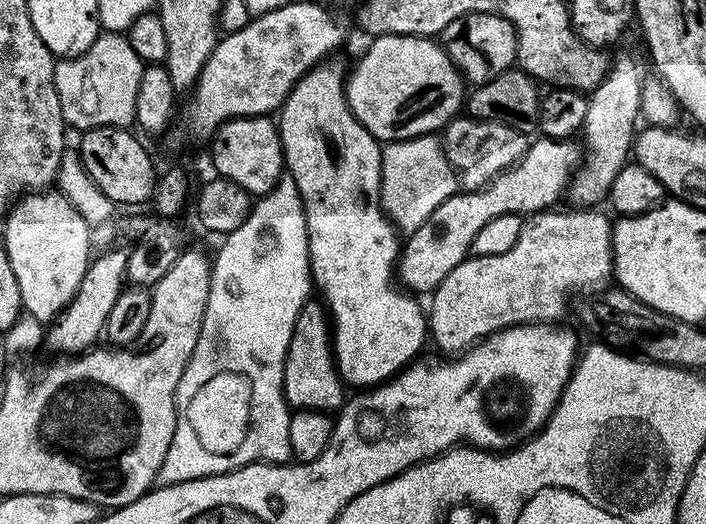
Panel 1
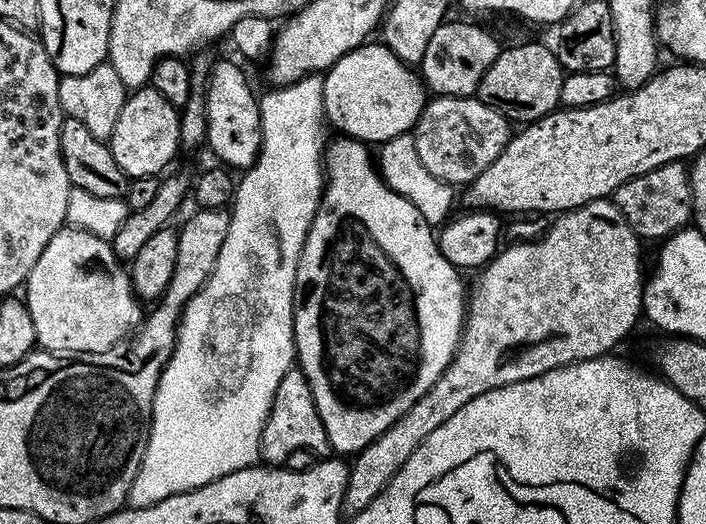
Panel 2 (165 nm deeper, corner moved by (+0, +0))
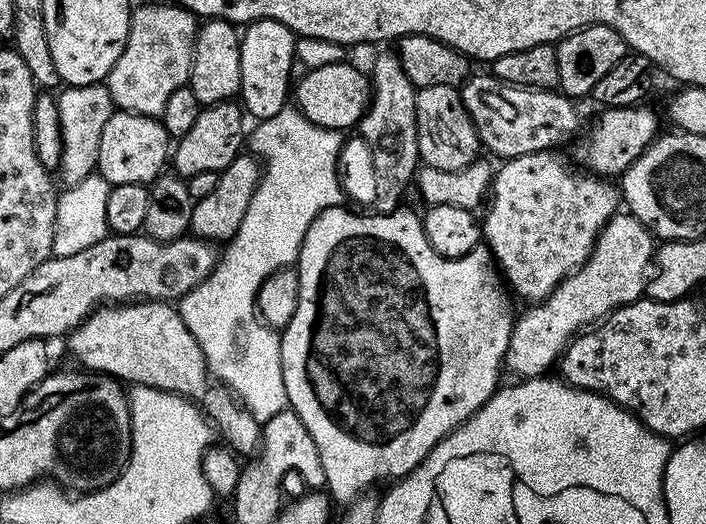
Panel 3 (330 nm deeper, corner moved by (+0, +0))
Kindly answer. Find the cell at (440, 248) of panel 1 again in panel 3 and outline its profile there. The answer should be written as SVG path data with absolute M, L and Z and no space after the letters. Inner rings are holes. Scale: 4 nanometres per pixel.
M641 102L625 108L603 109L599 113L601 116L597 118L596 125L575 141L575 144L577 143L575 163L581 169L597 176L605 178L623 176L625 170L651 146L661 131L660 120L656 117L655 110L647 108L646 105L647 103Z

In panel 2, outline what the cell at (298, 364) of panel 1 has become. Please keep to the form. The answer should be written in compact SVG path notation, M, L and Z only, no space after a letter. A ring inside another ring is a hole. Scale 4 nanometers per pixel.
M299 366L286 370L286 374L282 374L282 382L276 383L274 402L268 406L266 426L262 430L260 460L268 466L283 466L286 458L294 454L294 450L313 452L317 458L328 458L333 455L326 426L322 426L318 406L314 406L310 382L306 382L306 374Z

